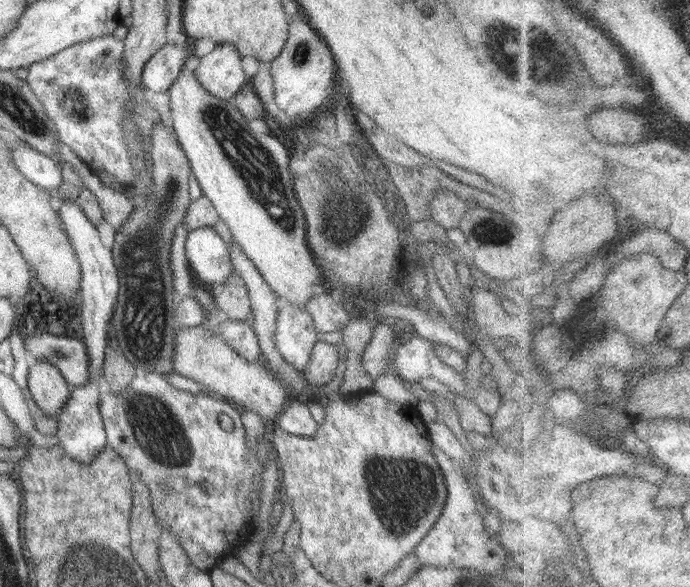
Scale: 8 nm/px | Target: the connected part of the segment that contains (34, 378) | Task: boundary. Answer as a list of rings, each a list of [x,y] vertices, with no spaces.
[[[44,359],[29,368],[28,389],[39,408],[49,417],[57,418],[66,405],[72,386],[50,362]]]

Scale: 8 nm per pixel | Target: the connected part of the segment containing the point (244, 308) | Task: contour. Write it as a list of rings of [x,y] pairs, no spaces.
[[[236,271],[230,273],[223,285],[212,285],[210,293],[217,310],[226,320],[244,322],[252,314],[246,283]]]

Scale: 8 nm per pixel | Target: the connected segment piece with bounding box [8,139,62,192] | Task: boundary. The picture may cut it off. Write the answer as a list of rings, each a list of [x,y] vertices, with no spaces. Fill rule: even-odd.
[[[19,139],[8,144],[8,147],[18,170],[32,184],[51,192],[62,184],[61,166],[58,161],[38,152]]]

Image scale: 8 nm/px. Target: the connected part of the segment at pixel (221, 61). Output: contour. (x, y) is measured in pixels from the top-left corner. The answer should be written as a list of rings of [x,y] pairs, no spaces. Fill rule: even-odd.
[[[217,43],[214,50],[200,57],[200,63],[193,72],[212,96],[227,101],[232,101],[242,86],[249,82],[242,69],[240,53],[230,43]]]

